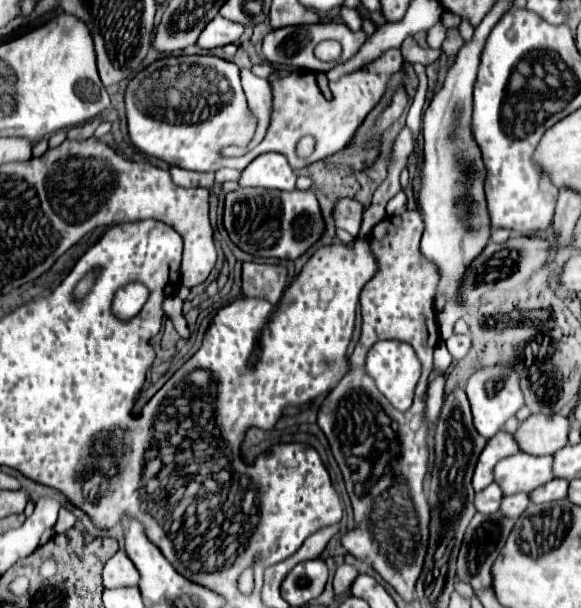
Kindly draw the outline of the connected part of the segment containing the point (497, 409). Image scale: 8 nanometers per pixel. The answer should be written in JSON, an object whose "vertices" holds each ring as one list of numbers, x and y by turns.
{"vertices":[[493,366,487,370,479,370,477,374,471,376,471,382,467,382,467,398,471,402,471,412,473,412,473,424,475,430,483,438,495,436,503,424,515,416,515,412,523,406,523,392,519,388,519,378,515,372,511,372,509,366]]}

